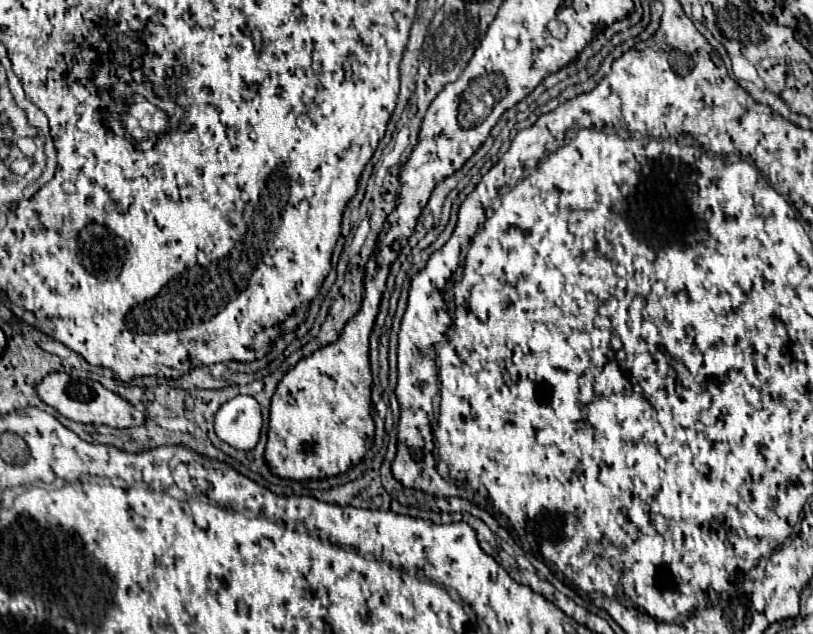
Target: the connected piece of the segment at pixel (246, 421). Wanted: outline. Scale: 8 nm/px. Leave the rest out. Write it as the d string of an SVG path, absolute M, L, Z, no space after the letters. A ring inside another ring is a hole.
M235 396L215 414L217 436L237 450L253 450L261 432L261 408L253 396Z

